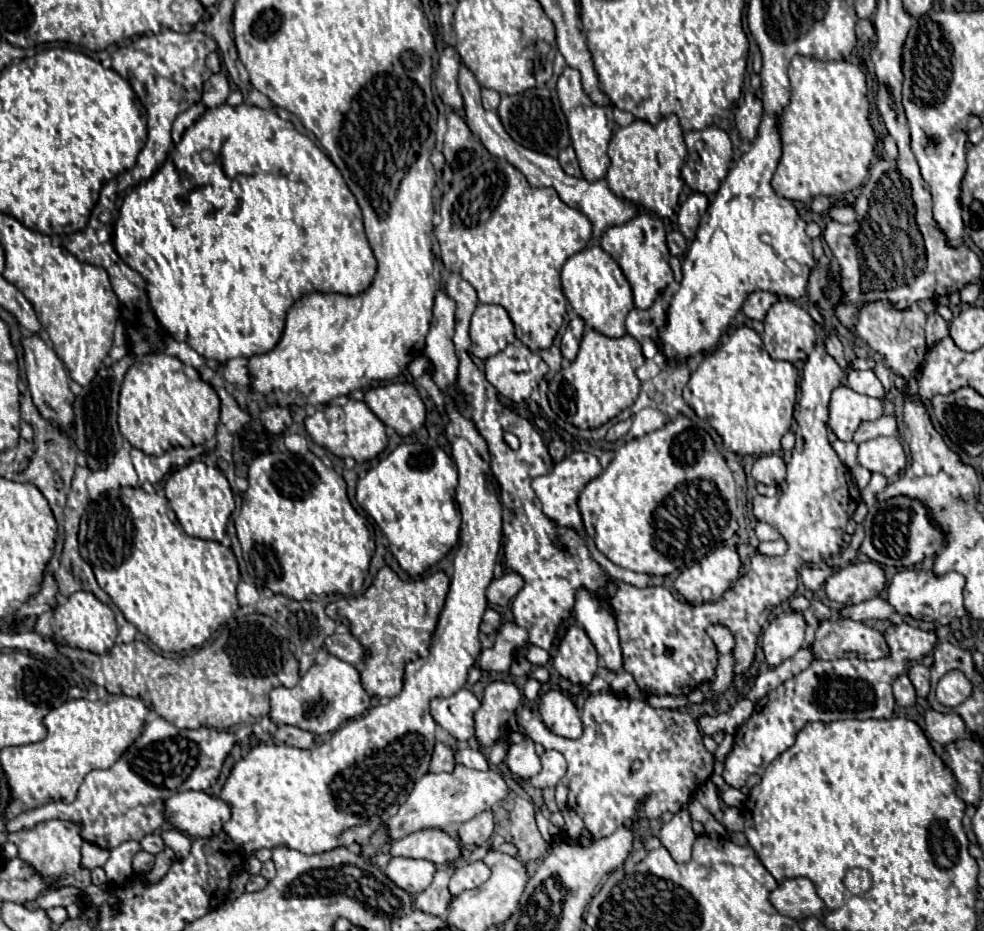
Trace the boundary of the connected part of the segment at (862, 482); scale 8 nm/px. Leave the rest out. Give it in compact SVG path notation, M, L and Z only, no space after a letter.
M854 466L850 468L850 474L854 478L854 482L858 484L858 488L864 488L870 482L870 470L864 470L862 466Z

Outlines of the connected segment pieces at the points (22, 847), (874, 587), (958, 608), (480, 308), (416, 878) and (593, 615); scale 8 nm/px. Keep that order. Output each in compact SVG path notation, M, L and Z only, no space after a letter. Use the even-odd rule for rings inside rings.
M48 820L38 822L34 828L18 830L8 836L10 842L18 846L18 856L24 858L30 866L34 866L52 886L76 886L86 888L90 884L90 872L80 866L80 848L82 848L82 826L68 820Z
M852 562L826 580L826 594L840 604L860 604L882 594L886 576L876 562Z
M902 570L898 572L890 586L888 586L888 602L896 608L896 612L912 626L920 626L926 630L934 630L938 626L952 624L966 616L964 602L962 602L962 590L964 590L964 576L956 572L948 572L944 576L934 576L930 570Z
M478 304L470 322L470 352L476 358L490 358L504 350L504 346L516 342L514 324L502 306Z
M392 858L390 864L384 868L384 874L396 882L402 890L420 894L426 890L436 874L436 866L428 860L414 860L414 858Z
M580 590L576 594L574 616L598 650L602 664L612 672L620 672L624 662L616 634L616 620L608 606L598 596L588 594L588 590Z

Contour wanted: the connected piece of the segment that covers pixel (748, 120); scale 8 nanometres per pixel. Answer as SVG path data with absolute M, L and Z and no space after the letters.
M748 94L744 104L736 112L736 126L738 126L740 134L742 134L742 138L754 140L754 136L758 132L758 124L762 120L762 114L764 114L762 100Z

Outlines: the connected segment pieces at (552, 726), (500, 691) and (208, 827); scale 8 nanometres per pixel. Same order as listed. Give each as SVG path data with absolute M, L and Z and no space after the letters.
M546 690L538 700L540 720L548 730L564 738L578 738L582 734L582 720L574 702L562 690Z
M492 680L484 688L484 700L476 712L476 740L480 748L492 746L506 734L506 724L522 702L520 690L512 682Z
M180 792L164 800L164 820L192 838L212 838L228 822L228 806L206 792Z

